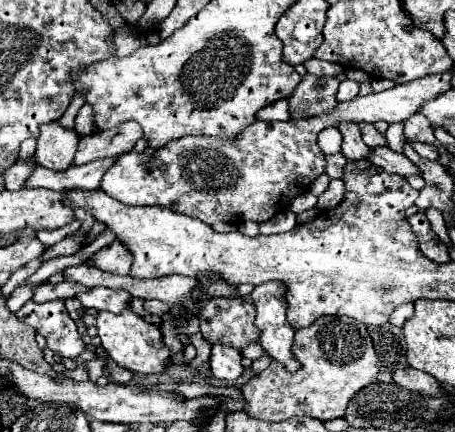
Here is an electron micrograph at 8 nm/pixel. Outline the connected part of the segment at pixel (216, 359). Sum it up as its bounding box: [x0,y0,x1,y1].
[210,345,242,381]

